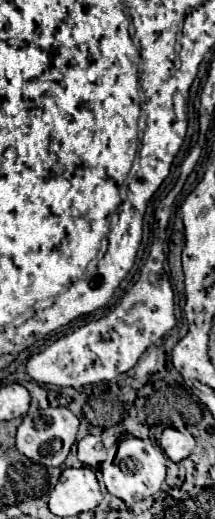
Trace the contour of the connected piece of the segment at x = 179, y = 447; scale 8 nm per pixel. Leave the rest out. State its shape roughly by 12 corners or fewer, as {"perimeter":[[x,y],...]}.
{"perimeter":[[164,428],[160,446],[172,462],[192,454],[196,442],[187,431]]}

